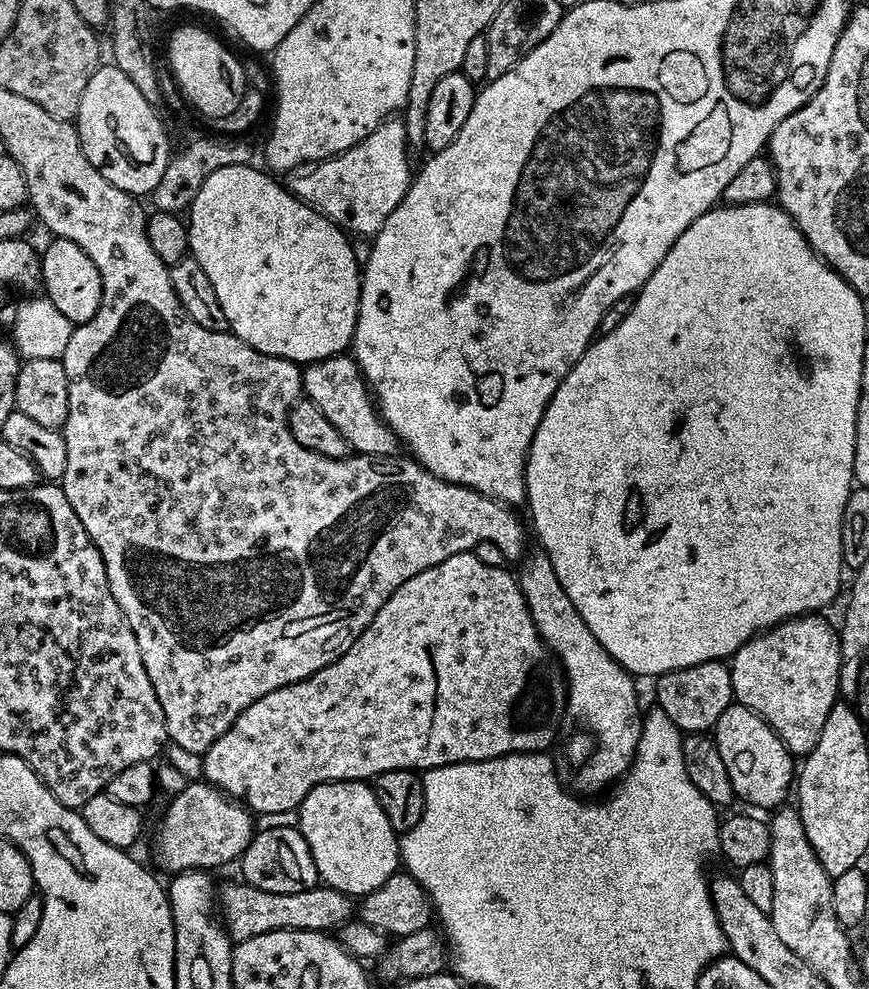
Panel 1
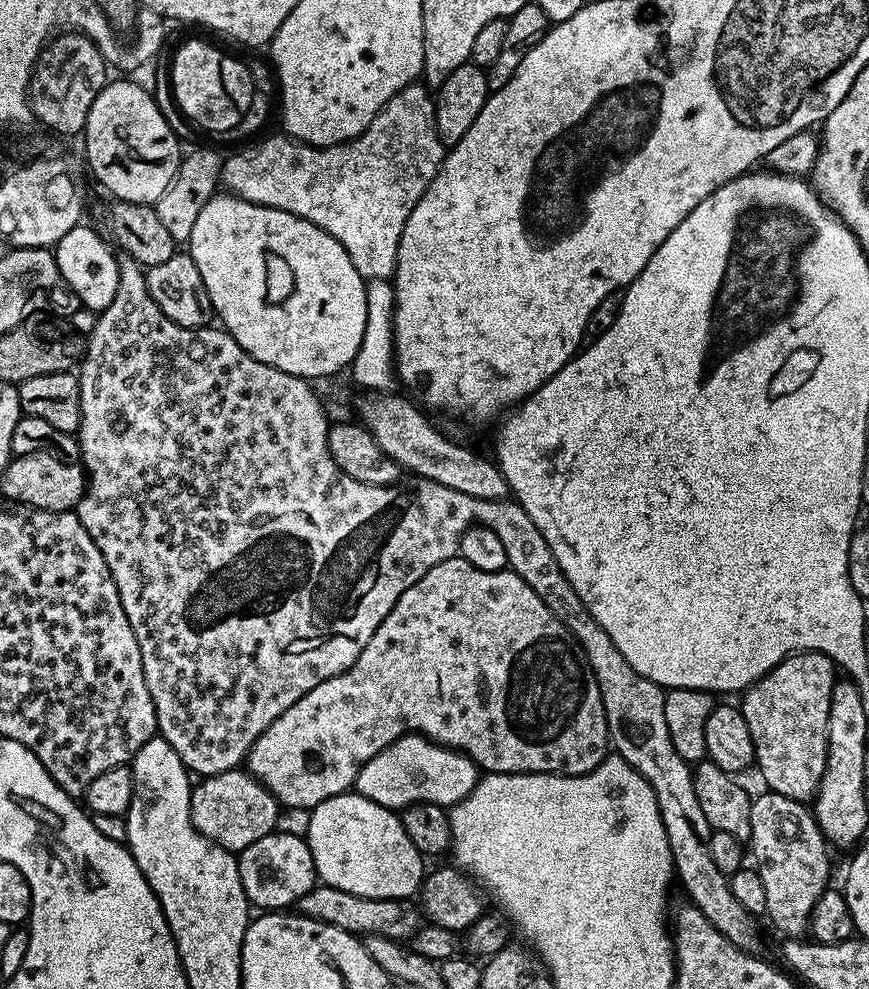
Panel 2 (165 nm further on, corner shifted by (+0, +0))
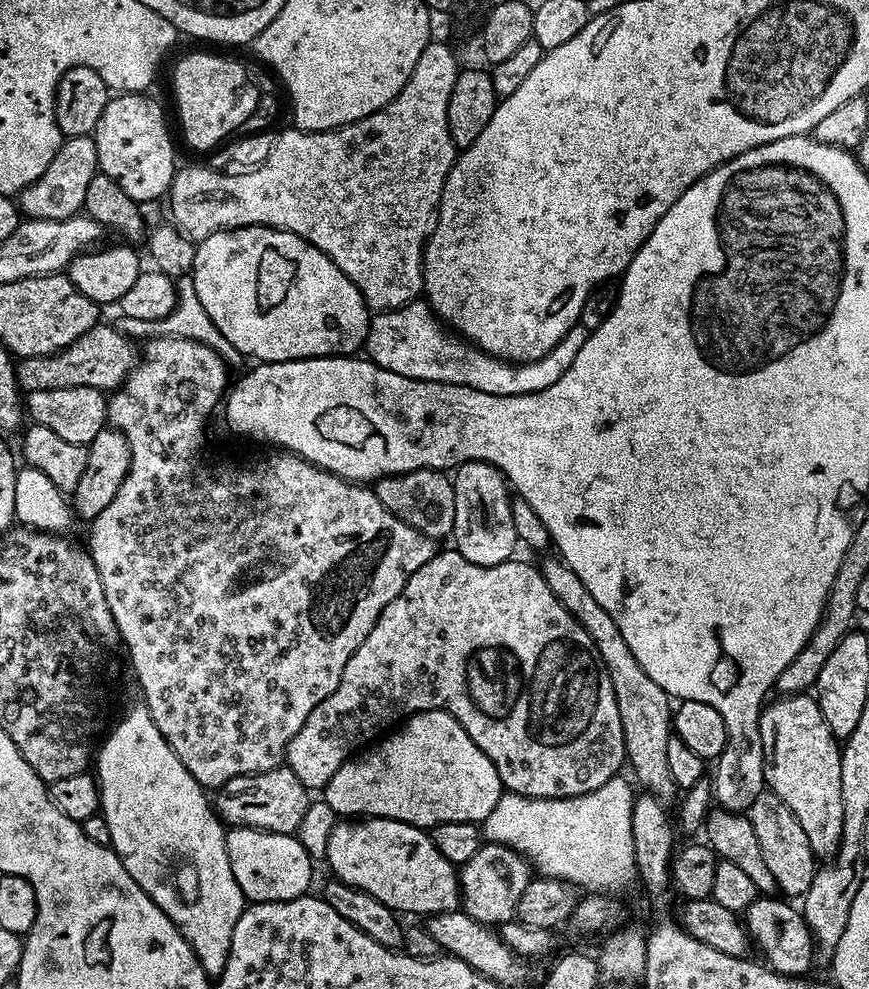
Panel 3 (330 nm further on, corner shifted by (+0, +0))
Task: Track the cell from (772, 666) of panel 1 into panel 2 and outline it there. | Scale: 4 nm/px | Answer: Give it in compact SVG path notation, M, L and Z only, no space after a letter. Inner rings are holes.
M795 652L788 656L774 670L770 670L758 682L754 682L743 693L738 707L744 715L746 726L754 746L755 767L760 767L763 787L769 792L777 792L786 798L801 802L813 799L822 782L828 757L828 719L830 718L830 694L838 679L837 665L821 652Z

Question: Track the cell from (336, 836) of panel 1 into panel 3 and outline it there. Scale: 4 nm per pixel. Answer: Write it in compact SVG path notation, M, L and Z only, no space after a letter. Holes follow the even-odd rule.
M348 818L337 822L328 835L327 862L335 879L374 894L378 902L397 914L413 912L427 918L436 912L454 912L461 907L457 865L438 854L425 829L401 820Z

